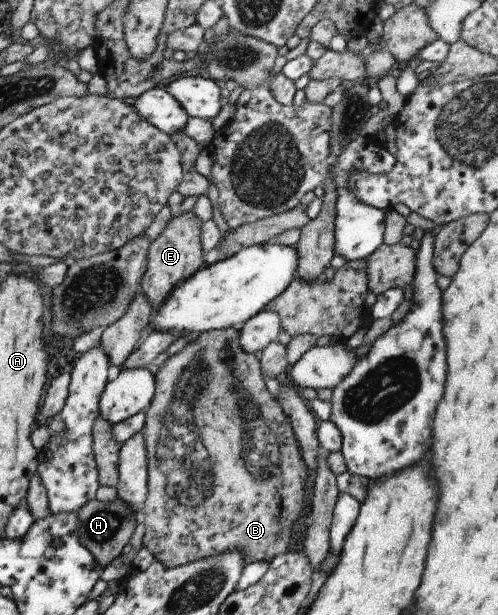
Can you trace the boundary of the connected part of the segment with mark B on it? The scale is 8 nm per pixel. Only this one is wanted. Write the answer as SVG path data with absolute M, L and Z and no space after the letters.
M237 326L217 329L197 335L179 352L168 356L161 366L153 370L155 392L148 408L145 410L142 435L146 448L146 497L143 502L140 520L144 526L142 546L152 554L155 560L171 568L200 558L217 557L237 547L244 556L244 562L270 561L273 557L287 552L293 544L292 524L301 511L309 514L309 503L304 502L304 482L306 468L298 453L295 437L290 434L291 426L288 417L280 409L278 402L267 390L260 372L258 360L253 353L246 353L239 344Z

